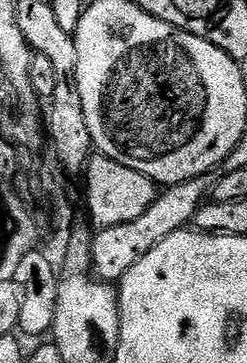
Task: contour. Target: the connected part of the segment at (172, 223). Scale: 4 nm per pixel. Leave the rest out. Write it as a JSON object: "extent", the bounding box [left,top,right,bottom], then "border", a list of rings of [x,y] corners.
{"extent":[91,173,217,283],"border":[[[214,173],[203,174],[200,178],[185,180],[181,184],[160,189],[153,204],[137,216],[137,220],[125,220],[125,224],[102,227],[91,241],[91,269],[100,282],[118,283],[120,278],[137,264],[141,256],[146,256],[173,232],[188,229],[194,223],[200,206],[208,201],[217,181]]]}

